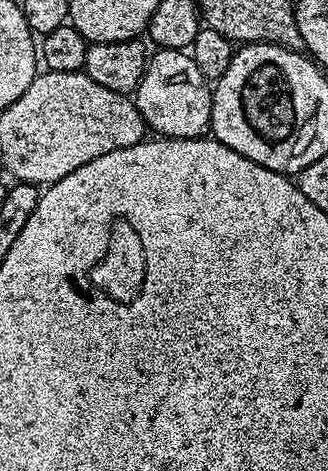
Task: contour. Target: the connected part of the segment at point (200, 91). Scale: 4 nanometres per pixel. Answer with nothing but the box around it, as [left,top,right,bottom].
[133,47,212,140]

